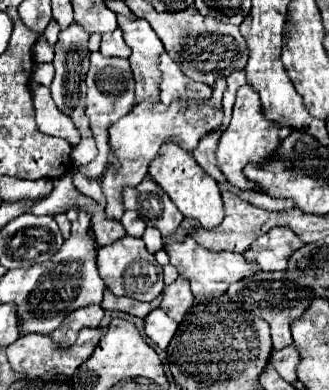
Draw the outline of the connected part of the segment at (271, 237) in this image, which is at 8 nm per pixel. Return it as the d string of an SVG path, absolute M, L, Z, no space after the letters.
M271 228L267 234L255 238L251 250L245 250L243 256L249 262L257 262L265 272L285 270L289 256L301 246L303 242L289 228Z

